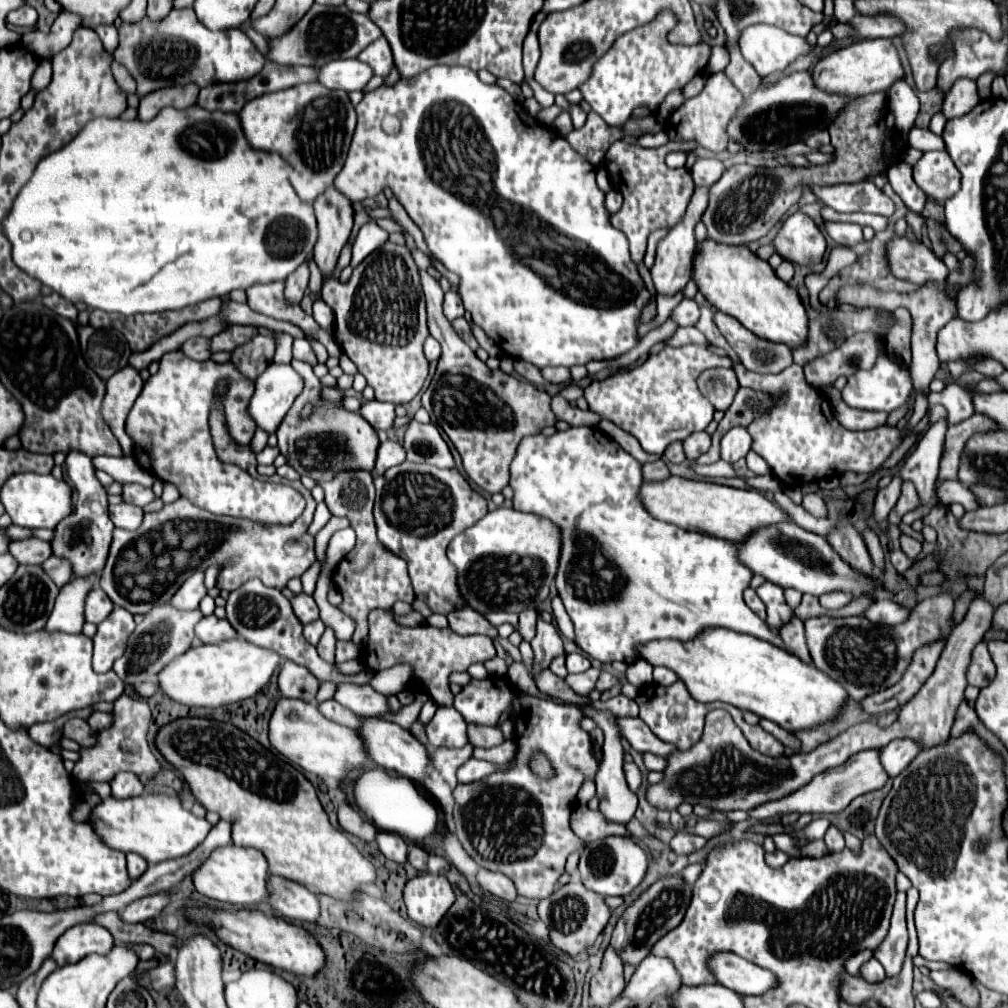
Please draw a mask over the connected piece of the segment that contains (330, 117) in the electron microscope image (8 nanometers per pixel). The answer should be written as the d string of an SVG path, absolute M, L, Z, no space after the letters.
M300 84L288 90L262 94L240 110L240 120L248 142L266 152L278 152L294 168L290 182L300 198L314 202L318 194L332 186L344 166L356 112L344 90L330 90L322 84Z

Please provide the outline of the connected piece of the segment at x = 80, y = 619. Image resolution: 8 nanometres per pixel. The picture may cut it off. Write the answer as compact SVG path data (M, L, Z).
M98 576L86 578L72 578L68 584L60 588L56 598L54 610L46 622L48 632L66 632L66 634L80 634L84 626L84 600L88 592L98 582Z

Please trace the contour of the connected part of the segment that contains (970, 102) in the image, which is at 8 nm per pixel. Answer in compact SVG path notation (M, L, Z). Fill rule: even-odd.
M962 78L962 80L954 82L952 90L944 96L942 114L946 120L960 118L960 116L968 114L978 102L980 100L978 100L978 92L976 92L976 82Z

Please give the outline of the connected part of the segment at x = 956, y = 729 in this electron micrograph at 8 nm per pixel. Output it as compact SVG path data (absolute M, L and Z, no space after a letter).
M962 700L960 704L962 704L962 706L958 706L958 710L956 710L956 718L954 718L954 724L952 724L950 736L960 736L960 734L964 734L968 728L972 728L972 730L974 730L976 734L980 734L980 736L982 736L992 748L998 750L1000 738L998 738L994 732L990 732L990 730L980 722L980 718L976 716L974 708L968 706L966 700Z

